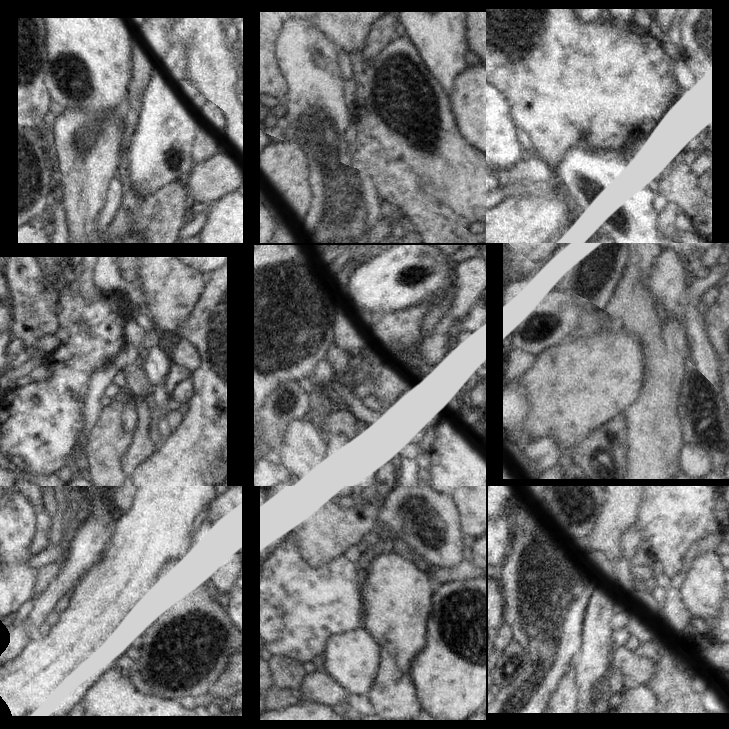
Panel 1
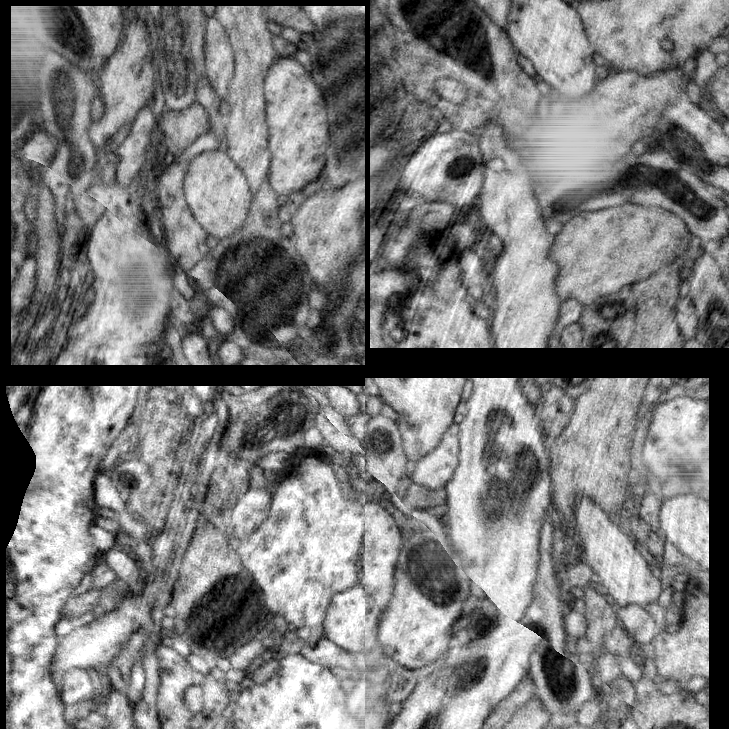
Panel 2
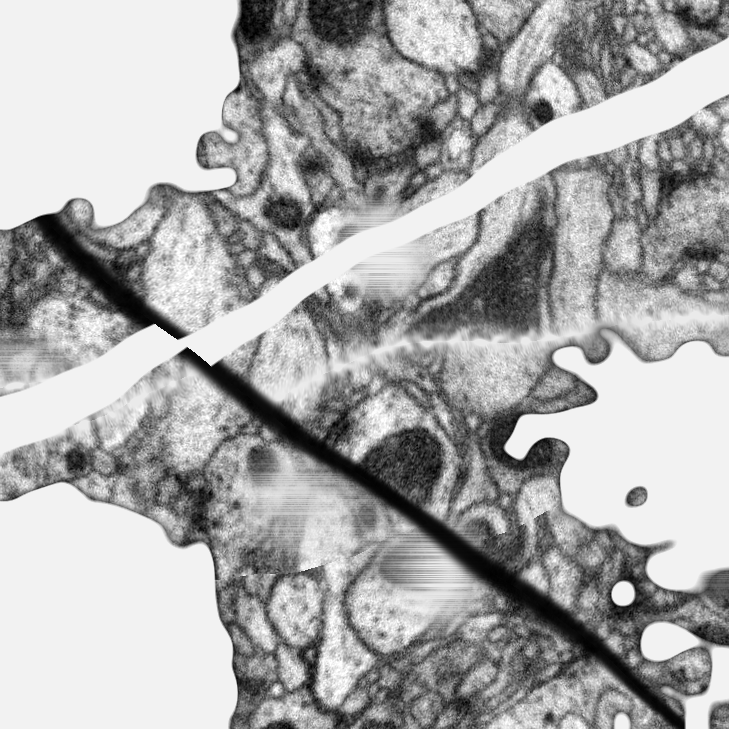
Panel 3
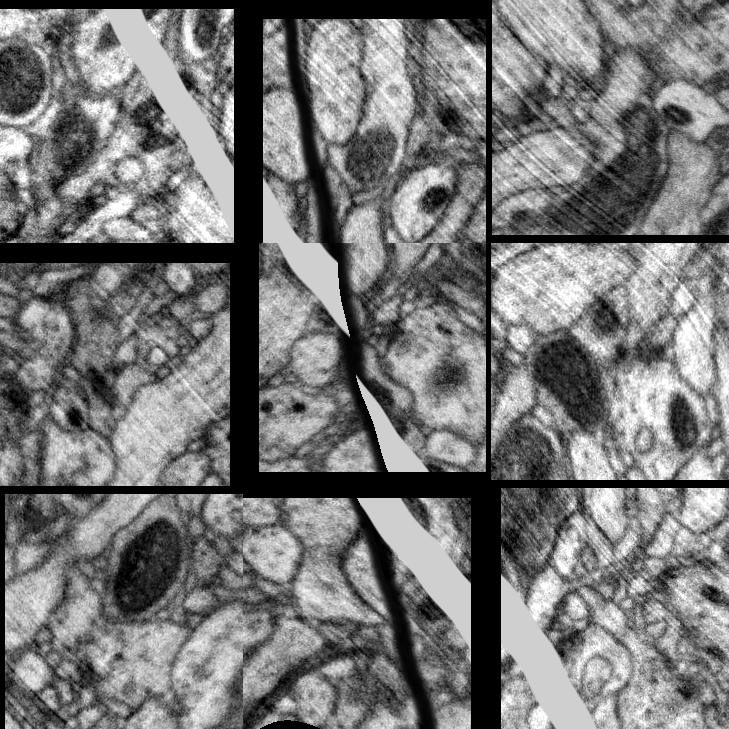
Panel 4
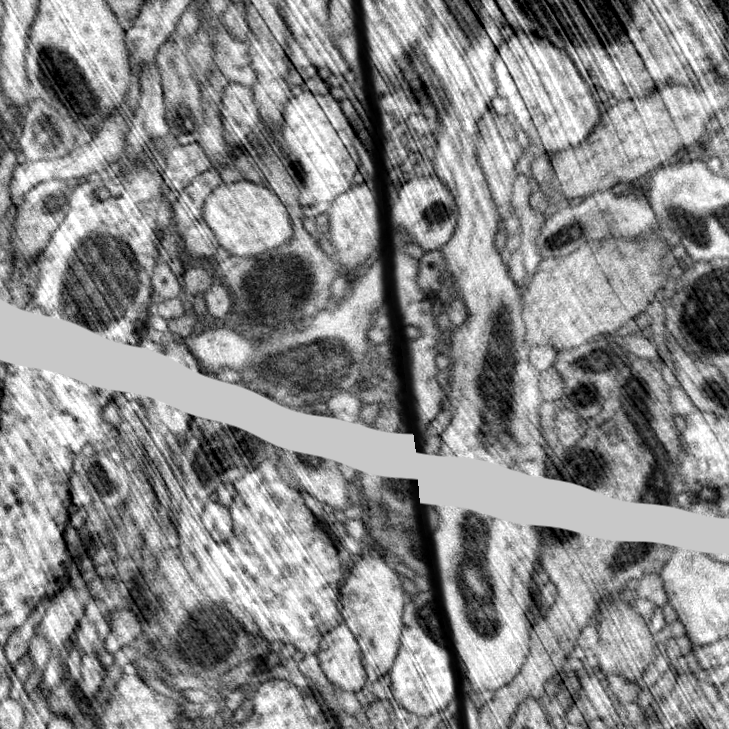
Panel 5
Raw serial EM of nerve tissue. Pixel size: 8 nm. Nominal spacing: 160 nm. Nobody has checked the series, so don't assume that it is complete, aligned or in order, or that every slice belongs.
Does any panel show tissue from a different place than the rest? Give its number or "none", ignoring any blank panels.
none

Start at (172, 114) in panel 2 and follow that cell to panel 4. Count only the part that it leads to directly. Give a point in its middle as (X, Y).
(271, 62)

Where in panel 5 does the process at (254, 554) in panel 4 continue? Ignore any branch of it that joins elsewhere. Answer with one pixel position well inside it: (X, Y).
(341, 659)

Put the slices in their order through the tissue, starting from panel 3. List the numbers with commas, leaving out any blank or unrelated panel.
3, 4, 1, 2, 5

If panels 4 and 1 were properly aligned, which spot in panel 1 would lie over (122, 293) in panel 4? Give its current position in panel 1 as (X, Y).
(114, 374)

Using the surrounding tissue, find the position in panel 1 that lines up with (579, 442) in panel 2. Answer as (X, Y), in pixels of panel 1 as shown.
(599, 528)

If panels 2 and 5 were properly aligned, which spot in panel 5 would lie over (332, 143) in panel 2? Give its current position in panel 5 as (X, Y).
(358, 164)

